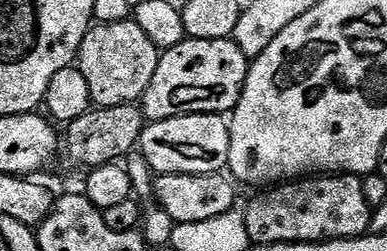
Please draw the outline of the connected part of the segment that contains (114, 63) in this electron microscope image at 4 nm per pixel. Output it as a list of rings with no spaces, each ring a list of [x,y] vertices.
[[[135,20],[93,25],[82,40],[78,55],[78,69],[82,76],[86,76],[93,107],[131,106],[139,103],[150,88],[150,80],[154,80],[154,72],[158,72],[161,53],[150,41],[150,36],[138,28]]]

